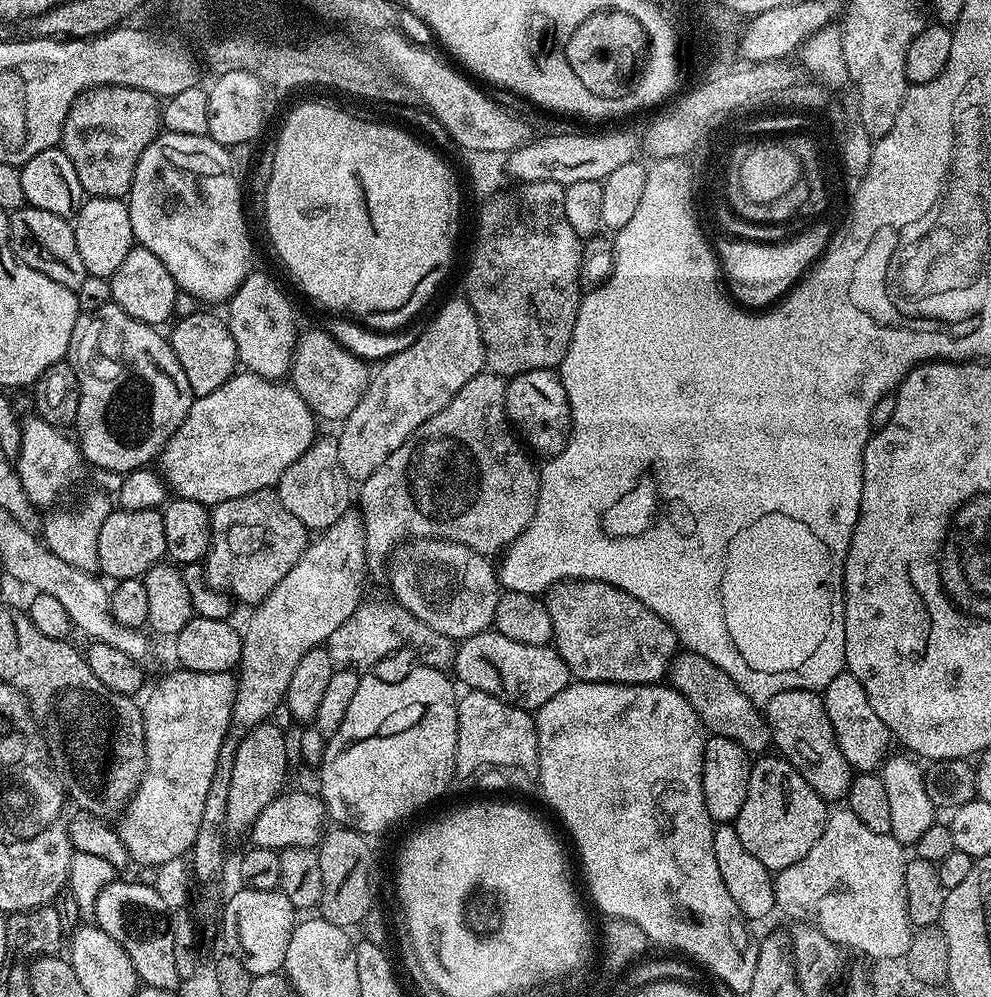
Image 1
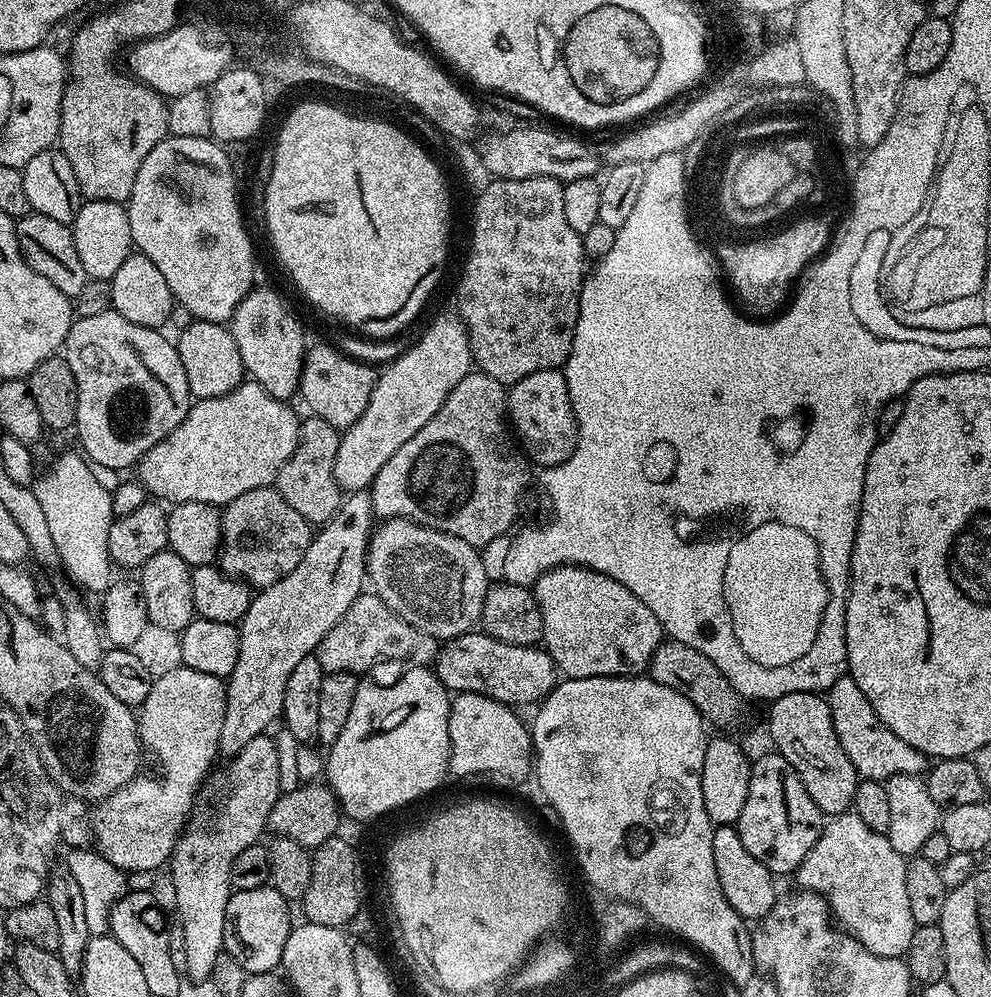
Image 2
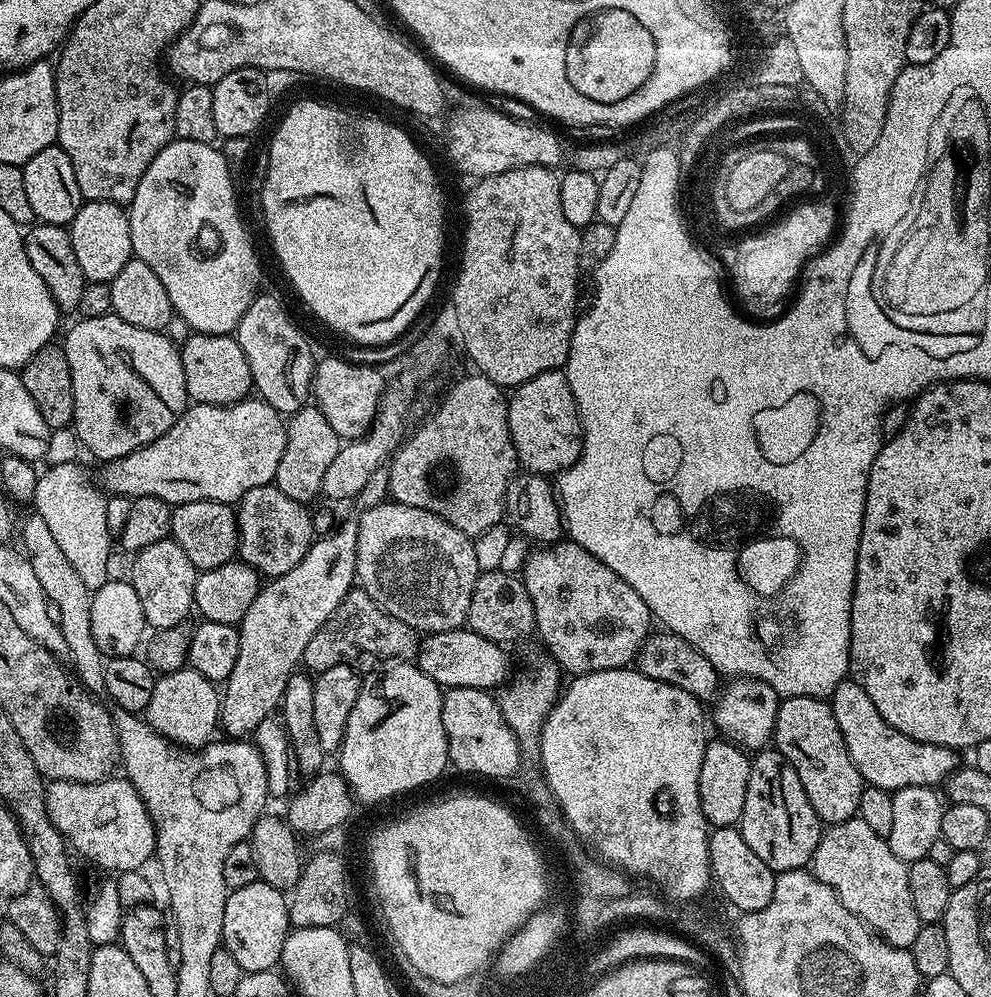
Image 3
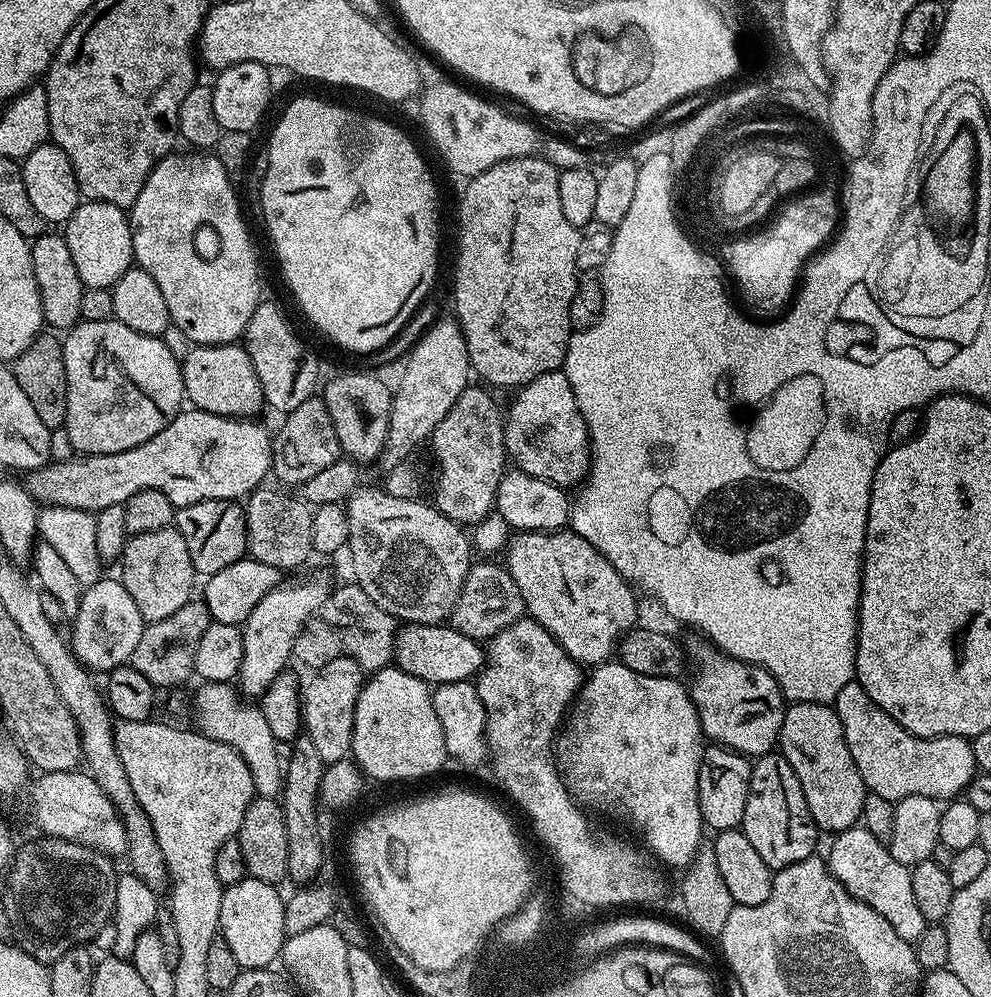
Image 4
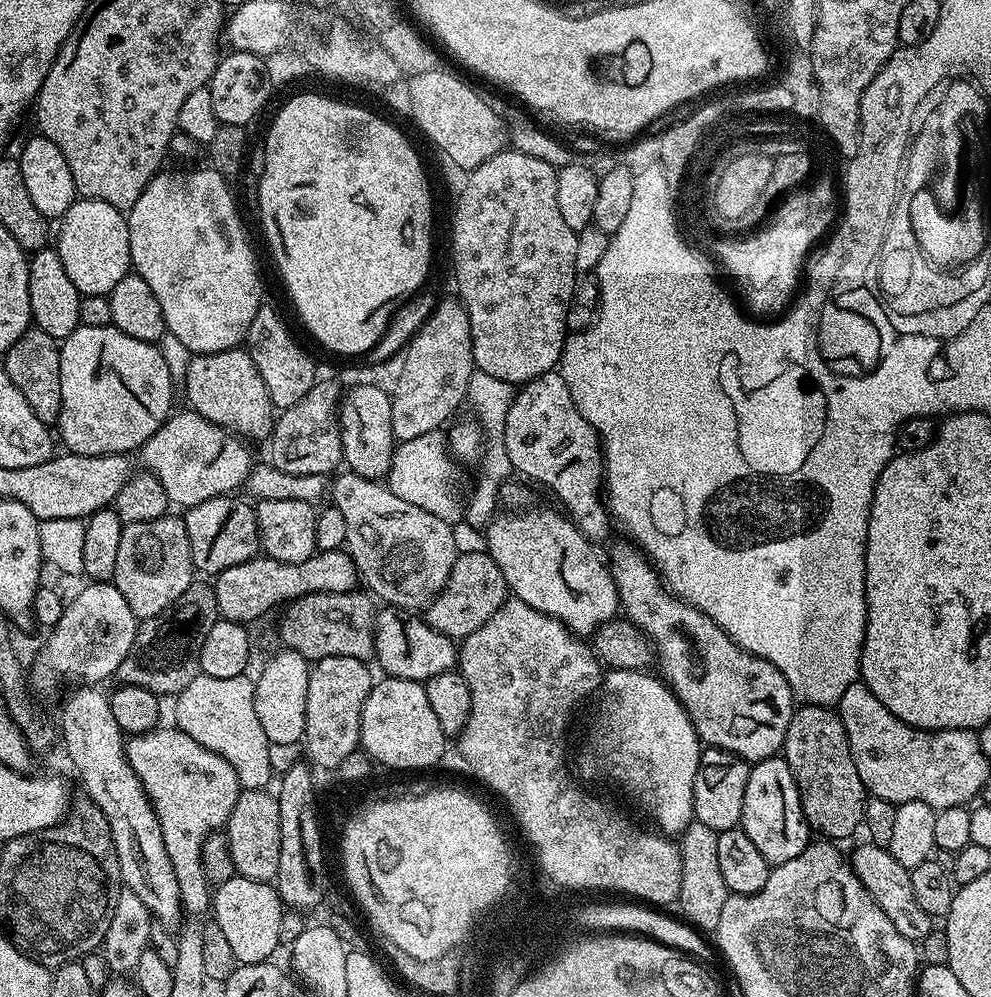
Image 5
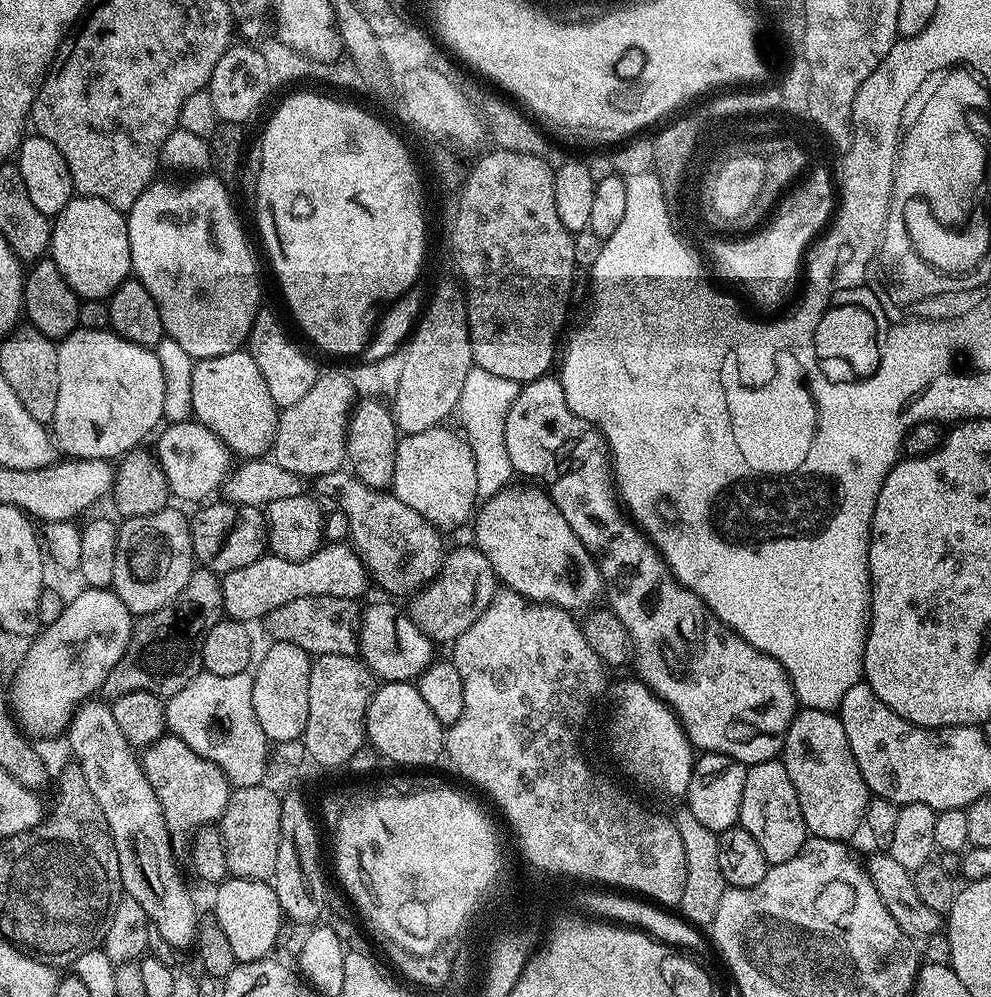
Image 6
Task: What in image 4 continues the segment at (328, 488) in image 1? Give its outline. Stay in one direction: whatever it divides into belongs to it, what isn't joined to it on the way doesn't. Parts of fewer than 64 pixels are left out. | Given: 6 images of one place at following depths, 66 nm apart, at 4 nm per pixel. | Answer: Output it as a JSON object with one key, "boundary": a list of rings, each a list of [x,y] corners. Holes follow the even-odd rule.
{"boundary":[[[319,395],[302,402],[302,406],[287,413],[283,420],[284,425],[274,432],[271,470],[271,475],[277,476],[281,480],[279,481],[281,485],[302,485],[310,478],[314,478],[314,474],[319,474],[320,471],[326,470],[326,466],[341,459],[338,434],[334,434],[334,422],[330,418],[330,410]]]}

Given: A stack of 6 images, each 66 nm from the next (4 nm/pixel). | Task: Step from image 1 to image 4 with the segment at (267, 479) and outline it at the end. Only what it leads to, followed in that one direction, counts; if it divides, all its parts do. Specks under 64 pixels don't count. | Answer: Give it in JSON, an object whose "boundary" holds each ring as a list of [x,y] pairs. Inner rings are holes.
{"boundary":[[[182,410],[166,426],[166,430],[158,430],[154,438],[142,442],[142,446],[134,446],[130,450],[122,450],[118,454],[77,455],[77,460],[64,460],[61,464],[49,462],[43,468],[35,468],[27,473],[26,487],[32,499],[41,505],[80,508],[82,511],[97,513],[106,506],[127,505],[134,494],[142,490],[158,490],[170,498],[176,508],[185,508],[194,502],[207,500],[243,501],[252,495],[257,488],[269,479],[272,470],[273,437],[257,421],[252,418],[235,416],[219,416],[199,410]]]}

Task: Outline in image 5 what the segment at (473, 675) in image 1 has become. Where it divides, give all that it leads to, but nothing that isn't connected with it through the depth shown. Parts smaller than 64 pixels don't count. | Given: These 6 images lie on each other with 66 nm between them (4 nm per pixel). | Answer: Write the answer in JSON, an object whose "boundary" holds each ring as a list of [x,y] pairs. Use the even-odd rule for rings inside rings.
{"boundary":[[[391,606],[379,609],[376,617],[376,647],[375,659],[380,659],[380,664],[385,668],[389,677],[397,680],[419,680],[427,682],[431,676],[437,676],[443,672],[453,671],[458,664],[458,644],[449,636],[443,636],[441,632],[435,632],[429,624],[416,620],[403,620],[401,613]]]}

